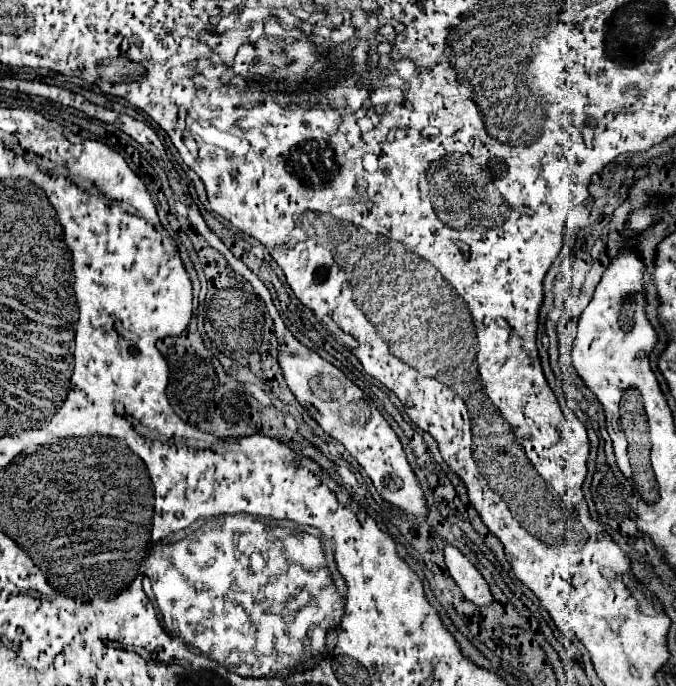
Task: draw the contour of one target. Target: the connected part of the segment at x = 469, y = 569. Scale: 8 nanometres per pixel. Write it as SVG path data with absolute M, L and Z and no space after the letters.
M451 544L445 546L445 562L451 578L457 582L461 592L465 592L465 596L471 602L479 606L491 604L491 592L487 590L487 582L477 572L477 568Z

